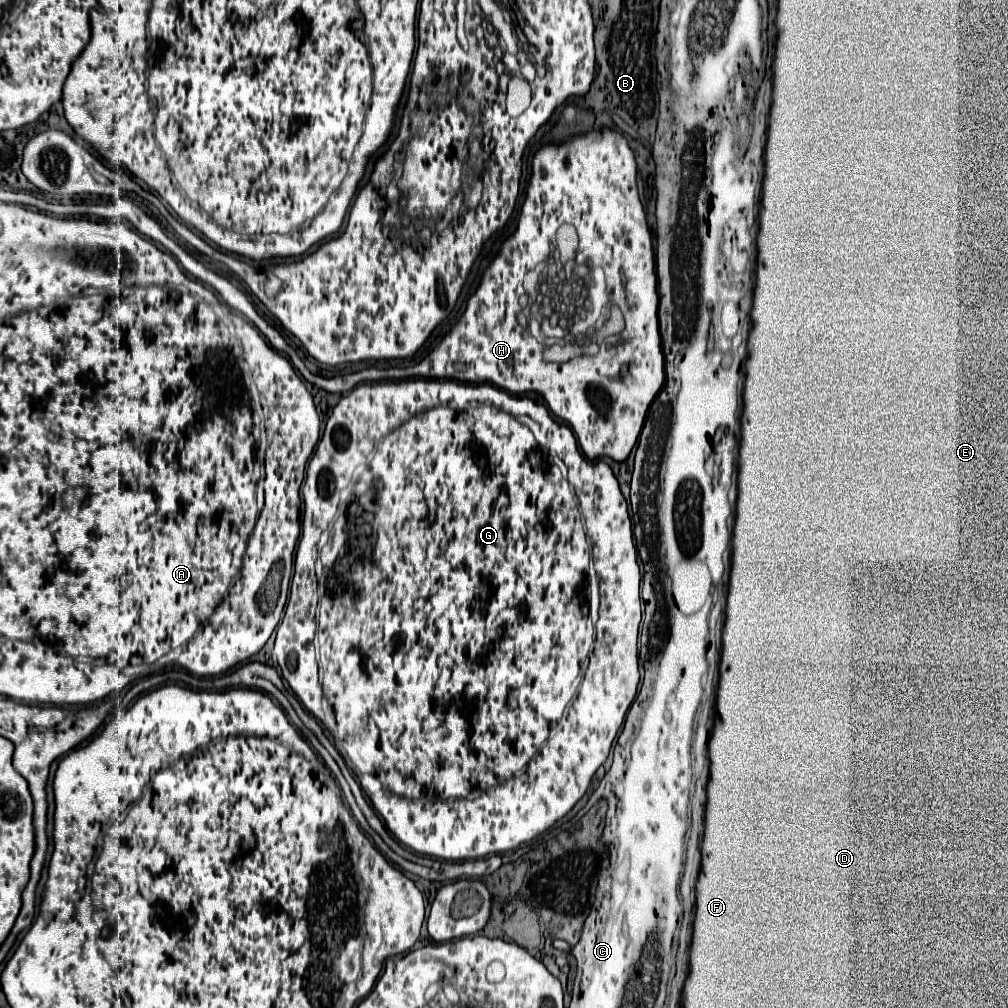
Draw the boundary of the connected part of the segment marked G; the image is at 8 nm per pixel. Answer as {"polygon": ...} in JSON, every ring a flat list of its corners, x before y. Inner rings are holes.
{"polygon":[[416,378,414,380,400,380,400,382,366,382,366,384,356,386,348,396,344,396,334,406,332,416,326,422,324,436,318,442,318,446,314,450,314,456,308,462,306,480,302,484,302,500,304,500,302,536,300,536,298,550,296,550,296,560,294,560,294,578,292,578,292,586,290,586,290,598,288,598,286,608,284,608,284,618,278,624,278,634,276,634,274,642,274,656,278,660,278,666,282,670,284,680,290,684,294,694,300,698,302,706,314,718,318,718,318,722,334,736,334,746,340,750,346,765,359,780,361,788,366,796,370,798,374,810,382,816,386,828,394,834,394,838,400,844,408,846,410,850,414,850,418,854,426,854,426,856,434,856,434,858,442,858,442,860,474,860,474,858,484,858,484,856,490,856,490,854,502,854,502,852,508,852,508,850,516,850,522,842,530,842,532,838,536,838,538,834,542,834,550,826,554,826,586,794,594,772,606,762,610,746,612,746,620,726,624,724,624,718,626,718,626,712,628,712,630,704,634,702,636,686,638,686,638,680,640,680,636,638,638,638,638,626,640,626,640,614,642,614,640,612,642,602,640,602,640,592,638,592,642,576,640,576,640,566,638,566,638,560,636,560,636,548,634,548,634,542,632,542,632,524,630,524,630,516,628,516,628,506,626,506,626,500,624,500,624,496,620,492,618,480,614,478,610,466,606,462,602,462,602,460,588,460,580,452,570,428,566,424,554,420,548,408,526,396,512,395,492,384,474,385,456,380,436,380,434,378],[376,516,390,518,390,522,388,524,376,524,376,520,380,520],[317,560,322,562,322,576,318,578,318,583,317,574,314,572,314,562]]}

